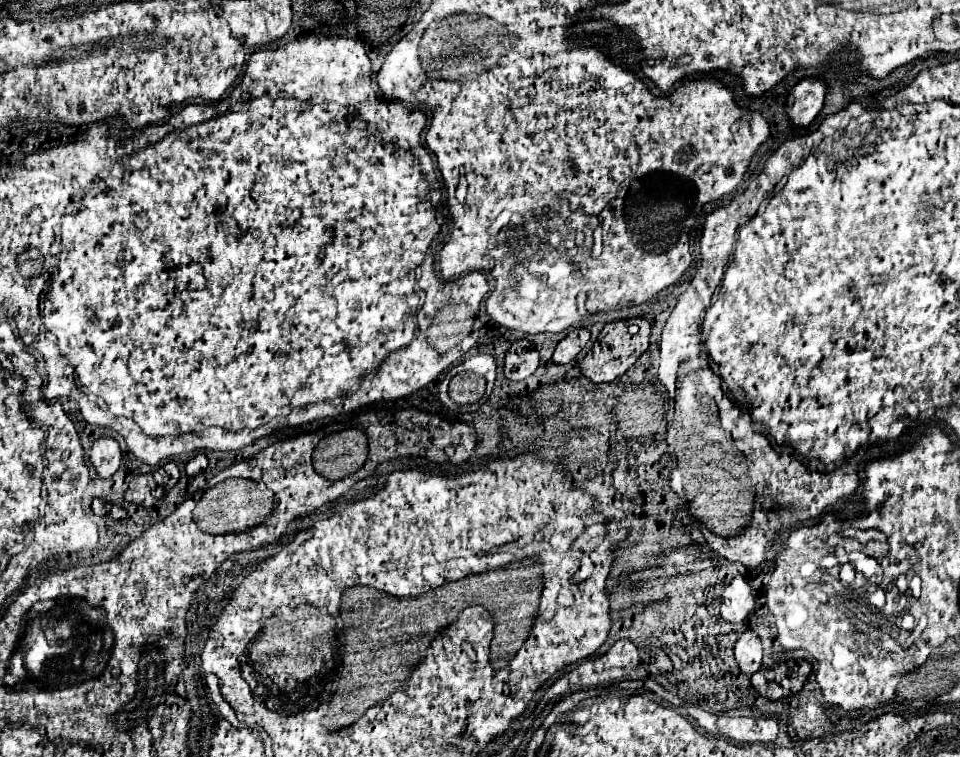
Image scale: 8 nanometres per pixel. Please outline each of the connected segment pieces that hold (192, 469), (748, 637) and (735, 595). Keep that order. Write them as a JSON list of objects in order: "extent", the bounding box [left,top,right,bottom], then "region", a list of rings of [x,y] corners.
[{"extent":[185,453,207,477],"region":[[[203,453],[195,455],[195,457],[187,463],[187,467],[185,467],[185,471],[187,471],[189,477],[195,477],[195,475],[199,475],[199,473],[205,471],[205,469],[207,469],[207,457],[205,457]]]},{"extent":[735,631,761,675],"region":[[[753,631],[741,633],[741,637],[735,643],[735,659],[741,667],[741,673],[753,675],[761,667],[761,641]]]},{"extent":[721,577,753,623],"region":[[[735,577],[723,591],[721,617],[729,623],[741,623],[753,611],[753,595],[745,577]]]}]

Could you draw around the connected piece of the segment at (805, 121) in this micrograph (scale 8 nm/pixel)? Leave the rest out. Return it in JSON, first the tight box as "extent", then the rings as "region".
{"extent":[787,79,827,127],"region":[[[803,79],[787,99],[787,115],[795,127],[809,127],[823,107],[827,85],[819,79]]]}

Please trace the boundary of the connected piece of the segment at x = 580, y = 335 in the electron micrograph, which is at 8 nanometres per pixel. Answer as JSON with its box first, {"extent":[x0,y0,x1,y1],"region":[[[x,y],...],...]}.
{"extent":[553,329,591,363],"region":[[[573,329],[563,341],[557,343],[555,353],[553,353],[553,361],[555,363],[569,363],[569,361],[573,361],[579,355],[579,351],[587,345],[589,337],[591,337],[589,329]]]}

